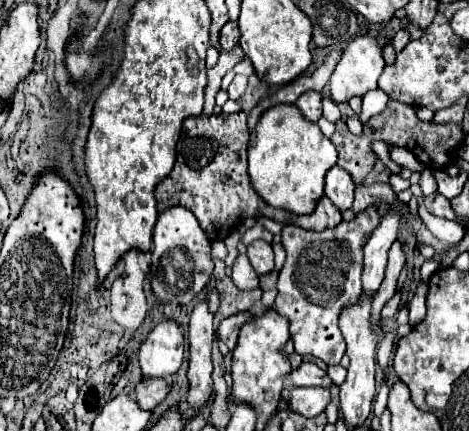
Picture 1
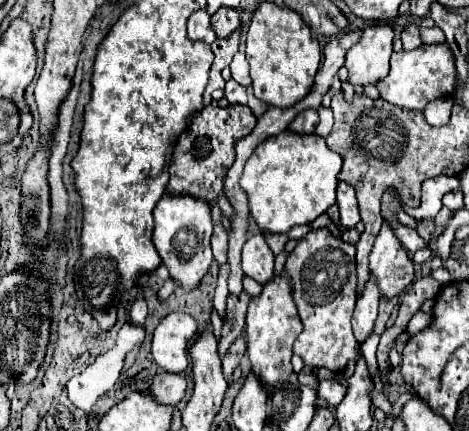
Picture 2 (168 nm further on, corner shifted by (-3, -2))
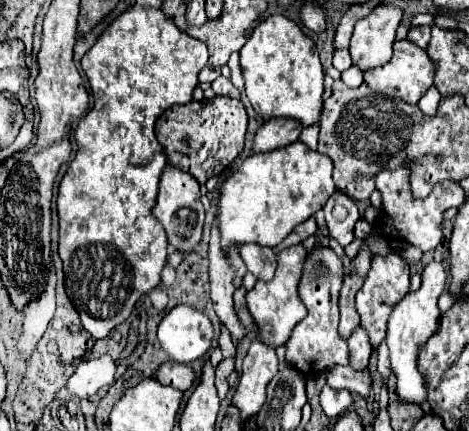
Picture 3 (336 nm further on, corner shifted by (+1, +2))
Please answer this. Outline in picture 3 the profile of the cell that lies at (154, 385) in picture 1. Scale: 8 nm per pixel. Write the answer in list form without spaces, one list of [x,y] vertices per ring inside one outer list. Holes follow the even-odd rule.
[[[165,362],[159,366],[155,378],[163,384],[163,386],[173,386],[181,392],[189,390],[193,384],[193,370],[187,364],[179,364],[179,362]]]

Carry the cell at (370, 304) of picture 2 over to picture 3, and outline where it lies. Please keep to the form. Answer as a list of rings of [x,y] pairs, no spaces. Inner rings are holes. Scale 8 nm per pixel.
[[[359,324],[359,328],[355,328],[355,332],[351,332],[349,340],[349,356],[351,356],[351,366],[355,370],[361,370],[369,364],[369,356],[371,356],[371,342],[367,340],[367,330]]]

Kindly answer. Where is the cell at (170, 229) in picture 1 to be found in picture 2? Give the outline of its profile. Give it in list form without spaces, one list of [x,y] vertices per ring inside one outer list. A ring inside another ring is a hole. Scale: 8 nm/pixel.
[[[165,194],[155,210],[155,230],[153,230],[153,244],[163,260],[163,264],[169,268],[171,278],[181,284],[185,290],[195,288],[199,284],[201,276],[207,274],[207,268],[213,262],[209,238],[213,232],[213,222],[211,222],[211,212],[209,204],[205,200],[199,200],[189,194]]]

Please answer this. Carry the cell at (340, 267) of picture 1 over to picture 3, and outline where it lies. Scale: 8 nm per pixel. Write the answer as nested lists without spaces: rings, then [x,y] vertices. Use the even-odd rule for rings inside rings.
[[[315,246],[307,252],[303,274],[299,280],[299,298],[307,308],[307,316],[293,328],[291,338],[287,340],[287,360],[303,374],[323,372],[335,364],[349,364],[347,342],[339,336],[339,290],[343,284],[345,272],[341,258],[329,246]]]

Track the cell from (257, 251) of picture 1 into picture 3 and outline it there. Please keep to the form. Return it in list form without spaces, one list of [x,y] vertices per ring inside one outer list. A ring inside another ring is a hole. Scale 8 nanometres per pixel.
[[[243,244],[239,248],[239,254],[251,274],[255,274],[259,280],[271,280],[275,272],[275,260],[277,256],[273,254],[271,248],[263,248],[261,244]]]

